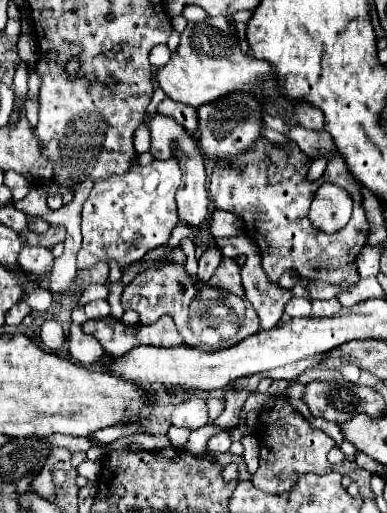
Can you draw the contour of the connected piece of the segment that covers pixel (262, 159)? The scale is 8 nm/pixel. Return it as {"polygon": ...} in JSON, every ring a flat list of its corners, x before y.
{"polygon":[[259,140,255,152,247,156,247,164,235,164,235,168,227,168,227,172,221,170,213,172,209,192,215,208,229,210,241,216,247,230,261,232,261,238,255,238,255,242,261,250,263,268,271,282,277,284,279,276,287,268,293,268,299,272,301,278,321,280,329,284,343,284,343,290,349,290,353,284,359,282,355,260,361,248,365,246,369,230,369,222,361,208,359,182,351,176,341,156,329,160,329,170,325,172,329,176,329,182,343,186,345,190,351,190,355,204,349,224,341,228,337,234,327,236,315,232,315,228,311,228,311,222,307,218,313,192,319,190,325,178,317,182,307,182,307,172,309,172,307,156,299,150,297,144,291,144,287,148,273,142,269,144,267,140]]}

